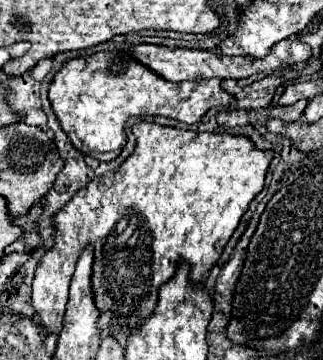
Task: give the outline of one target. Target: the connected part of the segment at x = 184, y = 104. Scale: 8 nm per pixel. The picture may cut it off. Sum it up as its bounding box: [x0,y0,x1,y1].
[49,49,237,161]

